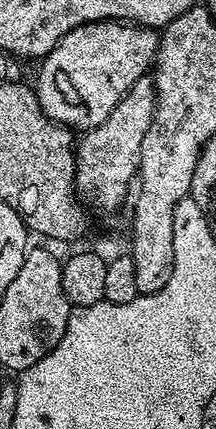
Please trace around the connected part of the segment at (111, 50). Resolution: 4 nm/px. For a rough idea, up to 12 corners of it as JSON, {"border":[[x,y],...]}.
{"border":[[94,21],[42,58],[33,88],[72,131],[105,123],[154,66],[159,33]]}

